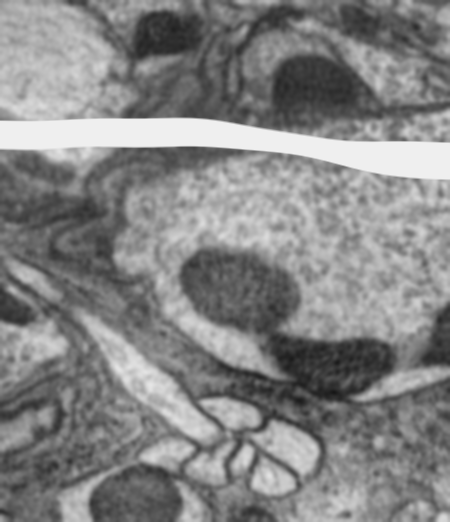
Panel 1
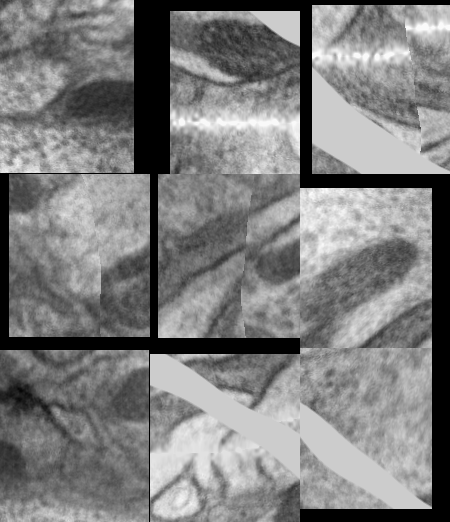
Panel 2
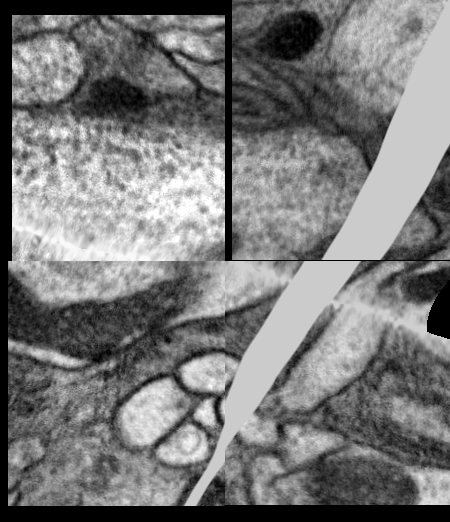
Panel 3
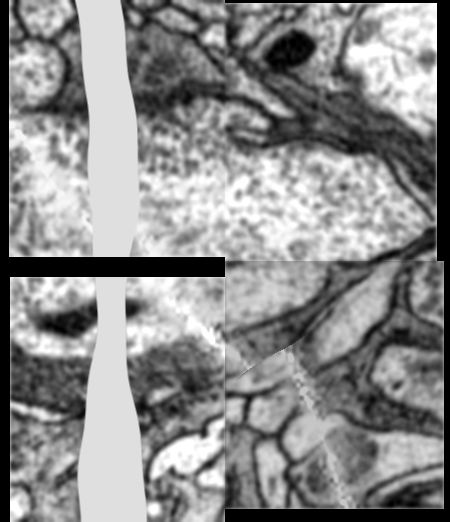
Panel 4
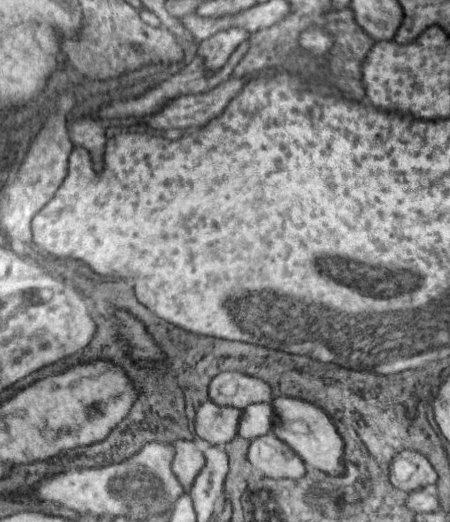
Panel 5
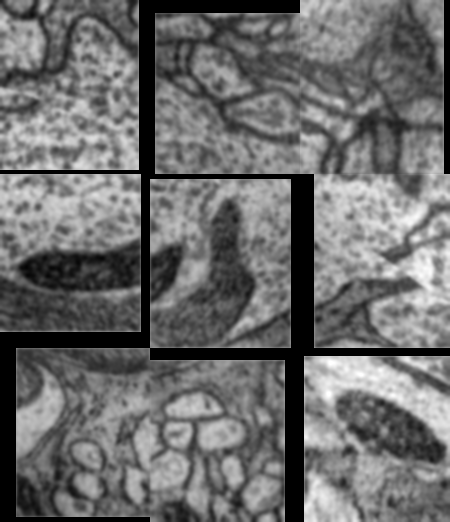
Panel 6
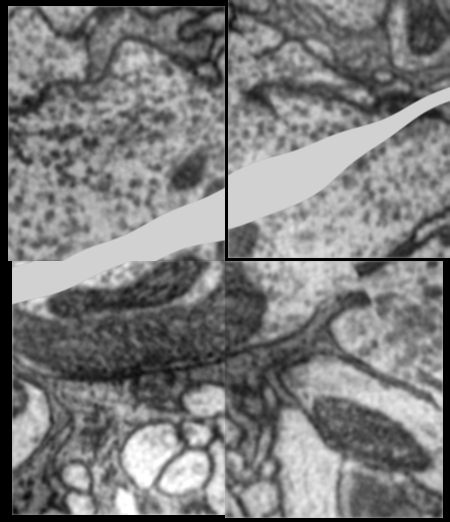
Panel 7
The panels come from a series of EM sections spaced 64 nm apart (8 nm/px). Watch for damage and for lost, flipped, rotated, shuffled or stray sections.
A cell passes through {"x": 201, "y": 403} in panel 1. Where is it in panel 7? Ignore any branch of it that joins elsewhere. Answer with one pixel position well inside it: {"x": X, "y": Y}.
{"x": 203, "y": 401}

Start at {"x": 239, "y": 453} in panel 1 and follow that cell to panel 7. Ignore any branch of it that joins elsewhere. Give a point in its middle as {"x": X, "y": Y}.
{"x": 197, "y": 433}

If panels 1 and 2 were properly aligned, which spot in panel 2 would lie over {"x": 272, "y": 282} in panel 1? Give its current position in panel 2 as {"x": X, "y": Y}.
{"x": 314, "y": 288}

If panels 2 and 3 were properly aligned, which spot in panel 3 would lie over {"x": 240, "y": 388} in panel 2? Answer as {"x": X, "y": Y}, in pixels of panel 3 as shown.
{"x": 227, "y": 352}

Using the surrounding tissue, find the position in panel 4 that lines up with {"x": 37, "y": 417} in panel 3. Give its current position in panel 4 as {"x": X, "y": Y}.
{"x": 16, "y": 475}

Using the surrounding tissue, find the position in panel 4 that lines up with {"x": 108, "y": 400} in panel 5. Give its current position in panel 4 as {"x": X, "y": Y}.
{"x": 381, "y": 366}

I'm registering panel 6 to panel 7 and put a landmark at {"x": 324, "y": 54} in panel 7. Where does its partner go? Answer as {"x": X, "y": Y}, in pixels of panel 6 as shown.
{"x": 300, "y": 81}

